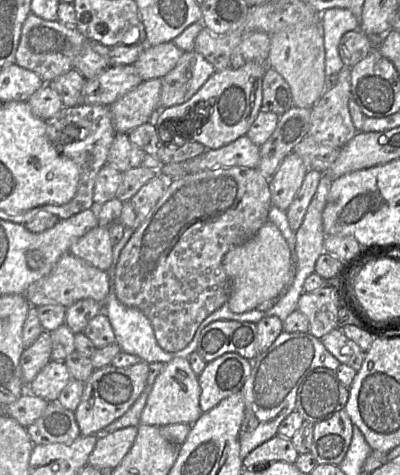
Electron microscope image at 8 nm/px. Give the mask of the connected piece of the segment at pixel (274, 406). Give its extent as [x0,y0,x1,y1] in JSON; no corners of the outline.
[239,331,341,458]

